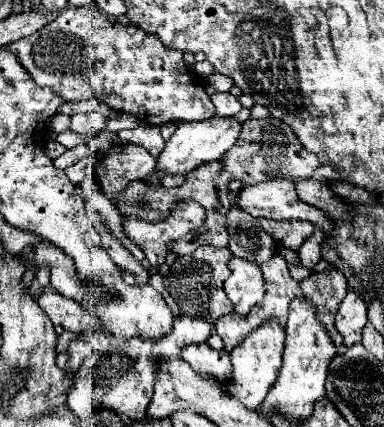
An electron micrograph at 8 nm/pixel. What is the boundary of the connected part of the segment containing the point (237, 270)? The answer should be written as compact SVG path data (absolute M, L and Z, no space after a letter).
M242 258L230 260L230 278L224 282L224 292L230 298L234 312L246 316L250 308L262 302L264 296L264 280L260 266Z

